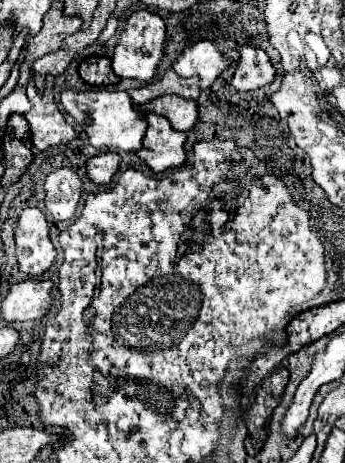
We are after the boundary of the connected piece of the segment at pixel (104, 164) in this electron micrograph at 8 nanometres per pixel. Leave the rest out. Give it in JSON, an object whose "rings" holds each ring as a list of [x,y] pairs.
{"rings":[[[113,152],[99,154],[85,162],[87,178],[95,184],[107,184],[113,178],[113,174],[117,172],[117,168],[119,168],[119,156]]]}

